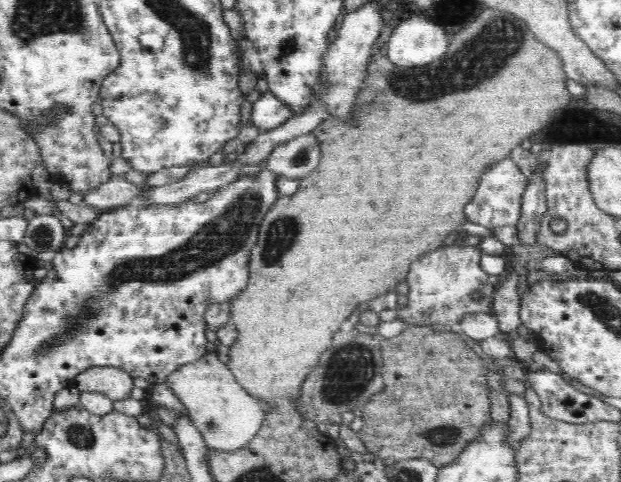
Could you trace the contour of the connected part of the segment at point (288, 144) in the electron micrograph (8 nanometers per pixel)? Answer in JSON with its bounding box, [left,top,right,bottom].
[265,134,321,179]

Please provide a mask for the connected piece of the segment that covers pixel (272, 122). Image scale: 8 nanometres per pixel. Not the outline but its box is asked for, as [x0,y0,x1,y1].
[250,92,292,131]

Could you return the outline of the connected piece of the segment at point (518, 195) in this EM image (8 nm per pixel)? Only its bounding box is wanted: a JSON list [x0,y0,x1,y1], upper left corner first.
[464,158,527,229]

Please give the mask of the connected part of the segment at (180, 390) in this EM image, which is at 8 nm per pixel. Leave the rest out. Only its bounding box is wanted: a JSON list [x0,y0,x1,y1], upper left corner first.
[164,352,273,453]

